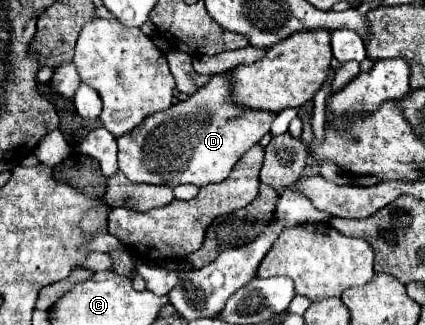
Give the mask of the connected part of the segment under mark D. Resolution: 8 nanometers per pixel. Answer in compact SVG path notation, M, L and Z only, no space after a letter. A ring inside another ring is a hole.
M213 75L207 85L203 85L197 93L193 93L189 99L175 103L171 109L161 111L159 115L149 115L141 125L137 125L133 131L125 133L117 139L119 143L119 171L127 175L133 183L153 183L153 185L165 185L165 183L193 183L197 187L203 187L207 183L219 183L223 181L233 165L239 161L239 157L259 143L259 139L269 133L271 121L275 115L265 111L251 111L233 107L229 103L229 85L223 75Z

